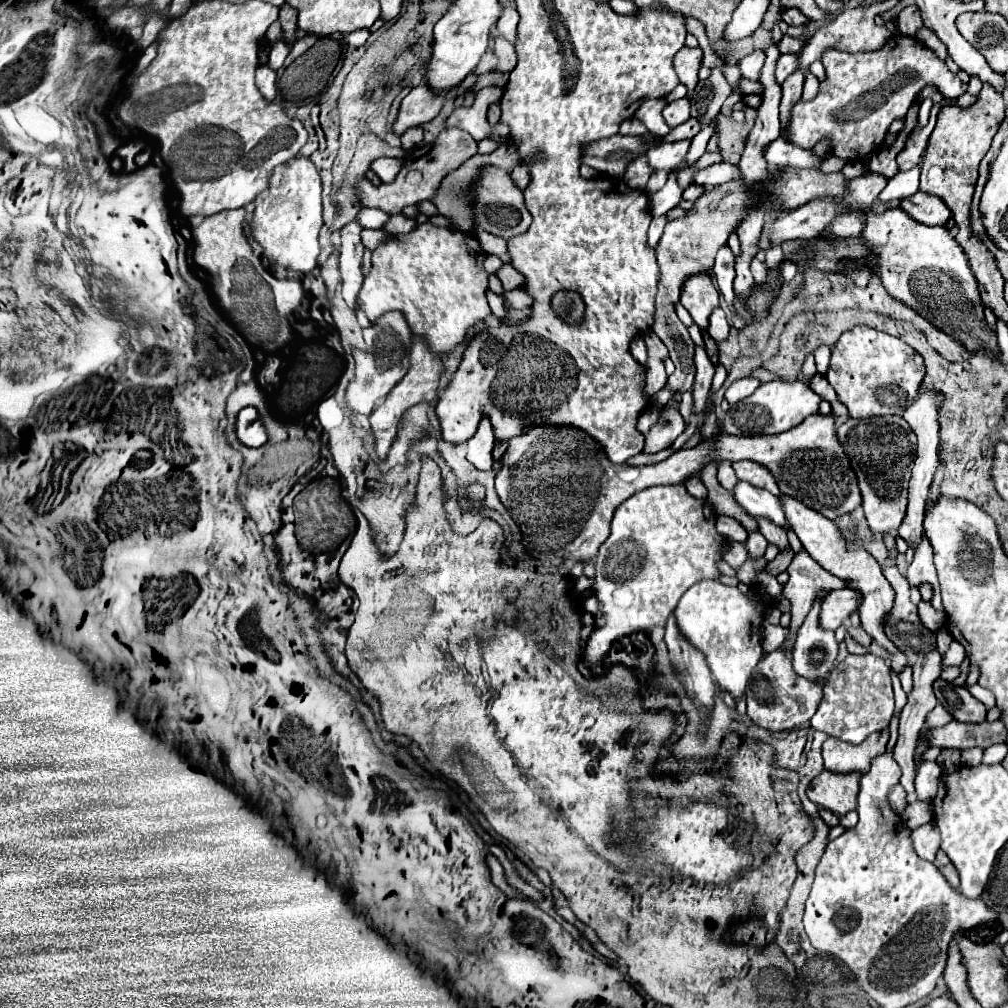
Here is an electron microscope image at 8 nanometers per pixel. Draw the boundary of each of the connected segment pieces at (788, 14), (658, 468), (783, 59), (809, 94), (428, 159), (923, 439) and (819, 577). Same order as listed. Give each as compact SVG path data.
M785 9L783 11L783 21L787 25L803 25L803 23L807 23L807 17L799 9Z
M813 415L785 433L767 435L767 437L735 437L727 433L717 433L709 441L701 441L693 449L679 449L665 461L655 463L655 465L643 465L643 467L627 467L627 465L617 467L615 463L609 463L601 445L575 427L551 427L551 425L531 427L525 435L511 439L509 449L501 461L501 469L497 471L497 477L495 477L495 489L497 489L501 503L509 511L511 519L521 529L525 551L531 557L539 557L545 553L561 553L563 559L575 559L575 561L587 563L597 555L601 543L609 537L613 513L625 499L653 485L685 483L687 479L697 477L709 461L735 463L741 459L755 461L767 467L773 473L783 495L789 495L805 503L807 507L819 511L821 515L833 521L851 513L853 509L861 505L861 493L857 487L855 473L849 467L849 457L845 455L835 435L833 415Z
M781 55L779 61L777 61L777 71L775 71L775 77L777 77L777 83L783 83L787 75L791 75L793 71L797 71L797 55Z
M805 71L805 87L803 87L803 101L811 101L819 91L819 79L811 73Z
M445 129L437 141L433 143L433 149L425 155L419 157L415 161L409 161L407 165L401 167L401 171L397 173L397 177L393 179L393 183L383 183L383 185L373 185L367 177L359 177L357 179L357 197L359 197L359 205L361 207L377 207L381 211L385 211L387 215L397 215L401 213L407 205L415 205L419 201L425 199L433 199L441 179L455 171L465 159L469 159L471 155L477 153L477 143L471 135L467 135L461 129Z
M923 391L913 405L905 411L905 419L911 423L911 429L917 435L917 461L913 467L913 477L909 483L909 503L907 503L907 515L905 515L905 523L901 523L901 527L897 529L897 535L901 539L907 541L909 547L917 549L917 543L921 543L921 535L923 535L923 515L925 515L925 501L929 497L929 485L933 481L933 475L937 471L937 405L941 397L937 397L937 393L933 391Z
M801 551L793 557L789 569L789 581L783 587L783 595L791 603L791 623L789 623L789 637L783 641L781 649L791 655L793 643L797 639L797 631L801 623L805 621L805 615L809 613L809 607L813 607L813 599L823 589L841 589L847 587L845 581L839 577L827 573L821 565L817 565L807 551Z

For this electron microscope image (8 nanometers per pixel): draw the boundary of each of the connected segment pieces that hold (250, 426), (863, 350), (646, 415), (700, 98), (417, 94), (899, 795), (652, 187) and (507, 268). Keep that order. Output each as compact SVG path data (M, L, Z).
M245 407L239 411L237 423L235 423L235 433L237 433L237 439L245 447L261 447L267 443L267 431L265 431L263 423L259 421L255 407Z
M855 327L841 335L833 347L831 365L827 371L829 385L835 389L839 401L849 409L849 415L855 419L897 413L917 397L923 377L923 357L913 347L889 333L869 327Z
M654 407L642 413L636 426L642 434L645 434L647 431L649 431L651 426L657 422L661 409L662 407Z
M713 69L711 77L707 81L699 81L699 85L691 95L691 117L697 119L701 127L713 125L729 93L731 93L731 87L725 81L723 73L719 69Z
M425 83L411 89L411 93L401 101L397 119L393 123L393 133L401 137L411 127L421 127L431 121L443 107L445 95L433 93Z
M895 785L891 789L891 793L889 793L889 805L891 805L891 809L897 815L903 815L903 811L907 807L907 793L905 793L905 789L901 785Z
M655 171L655 173L651 175L649 183L647 183L647 193L659 191L659 189L665 185L665 181L667 181L667 173L665 173L665 171Z
M503 265L497 275L499 275L499 279L503 281L503 287L505 287L507 291L511 291L511 289L515 289L515 287L521 287L521 285L525 283L525 277L523 277L515 267L511 267L511 265Z

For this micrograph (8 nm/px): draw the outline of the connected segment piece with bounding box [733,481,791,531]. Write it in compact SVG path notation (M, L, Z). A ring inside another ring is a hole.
M739 481L737 489L735 489L735 499L737 503L751 515L751 517L761 517L761 519L769 519L771 523L775 523L777 527L783 527L785 531L791 529L789 521L785 519L785 511L781 507L781 499L773 497L769 491L765 489L757 489L745 481Z

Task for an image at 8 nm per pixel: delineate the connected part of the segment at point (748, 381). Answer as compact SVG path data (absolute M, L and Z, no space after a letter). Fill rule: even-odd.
M743 377L743 379L737 379L737 381L733 381L733 383L727 387L725 399L727 399L731 405L735 405L737 401L749 397L757 387L759 387L759 379L755 379L755 377Z

